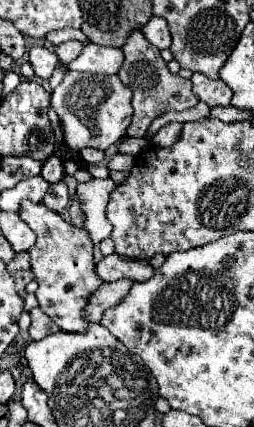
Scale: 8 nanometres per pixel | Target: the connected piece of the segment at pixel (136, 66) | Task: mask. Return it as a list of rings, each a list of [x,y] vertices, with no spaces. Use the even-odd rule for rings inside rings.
[[[136,29],[128,35],[122,51],[124,51],[126,59],[124,59],[124,65],[118,71],[118,77],[134,93],[132,95],[134,115],[132,115],[132,123],[126,131],[128,137],[144,137],[150,123],[158,115],[164,115],[164,113],[170,113],[170,111],[186,111],[186,109],[196,107],[196,103],[200,99],[192,91],[192,81],[170,73],[168,67],[166,67],[166,61],[160,57],[160,49],[152,47],[140,29]]]

